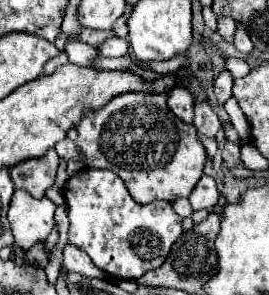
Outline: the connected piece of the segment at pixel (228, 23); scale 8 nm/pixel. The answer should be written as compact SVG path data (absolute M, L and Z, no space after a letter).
M222 17L218 19L218 33L229 43L233 42L234 33L236 31L236 22L230 17Z

